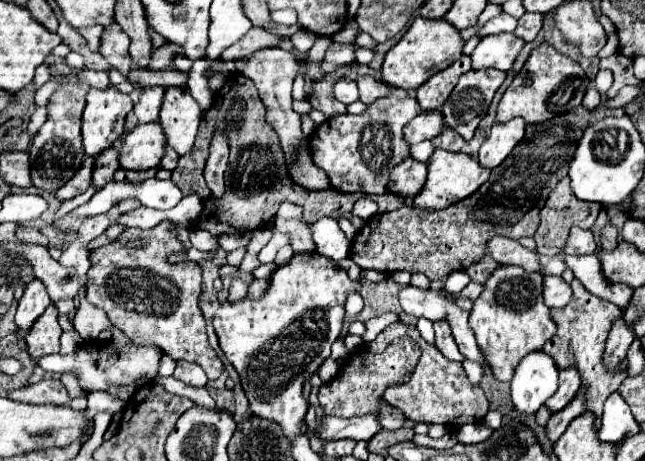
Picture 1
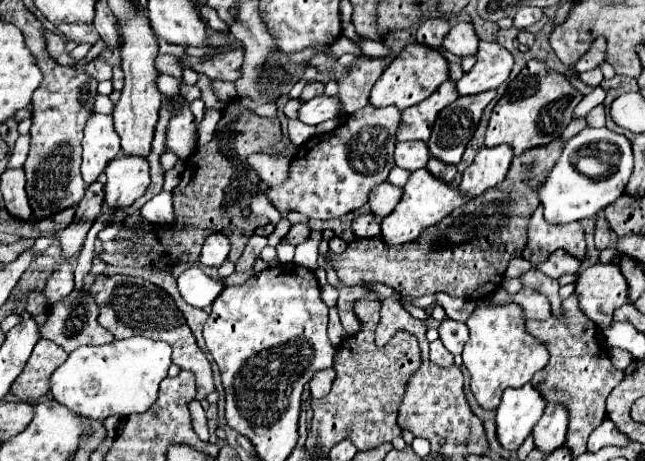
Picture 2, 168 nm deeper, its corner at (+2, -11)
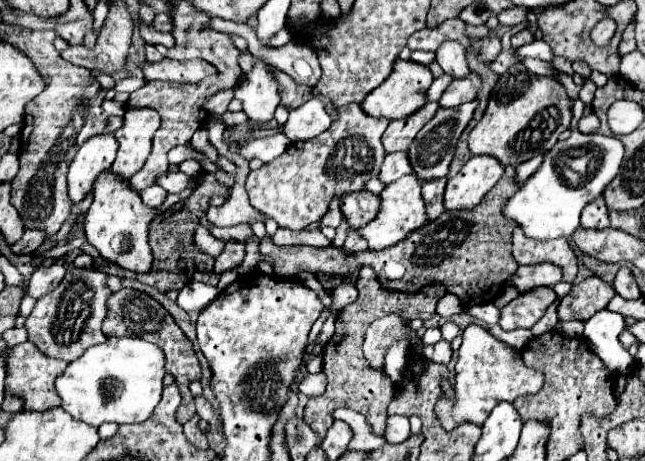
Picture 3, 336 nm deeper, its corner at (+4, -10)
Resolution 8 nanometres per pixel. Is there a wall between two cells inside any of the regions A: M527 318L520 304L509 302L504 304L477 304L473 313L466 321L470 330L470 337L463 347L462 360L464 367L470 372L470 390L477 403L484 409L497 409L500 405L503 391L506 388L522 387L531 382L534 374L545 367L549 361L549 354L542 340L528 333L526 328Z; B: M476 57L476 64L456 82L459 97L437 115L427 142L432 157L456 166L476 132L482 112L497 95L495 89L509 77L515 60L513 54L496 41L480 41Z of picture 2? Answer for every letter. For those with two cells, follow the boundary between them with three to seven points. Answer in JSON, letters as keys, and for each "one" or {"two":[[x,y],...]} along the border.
{"A":"one","B":{"two":[[494,90],[488,89],[475,94],[459,96]]}}

